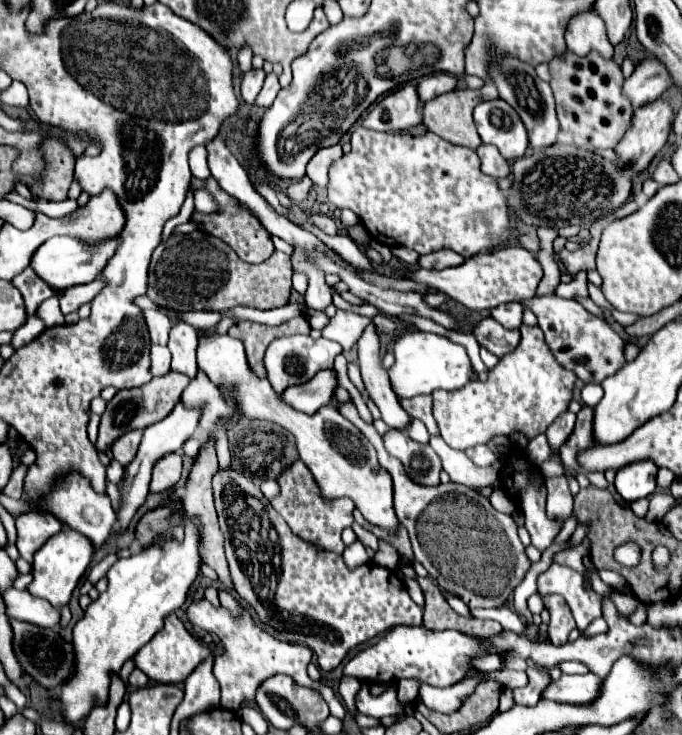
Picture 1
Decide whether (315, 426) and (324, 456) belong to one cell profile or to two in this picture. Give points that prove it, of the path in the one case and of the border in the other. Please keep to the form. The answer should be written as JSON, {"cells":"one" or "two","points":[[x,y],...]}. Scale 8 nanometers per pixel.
{"cells":"one","points":[[317,442]]}

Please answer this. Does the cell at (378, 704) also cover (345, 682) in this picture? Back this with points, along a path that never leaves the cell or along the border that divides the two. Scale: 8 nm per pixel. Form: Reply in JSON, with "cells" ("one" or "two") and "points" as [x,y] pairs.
{"cells":"two","points":[[357,712],[355,706],[355,698],[356,693],[358,693],[358,691],[360,690],[362,683]]}

